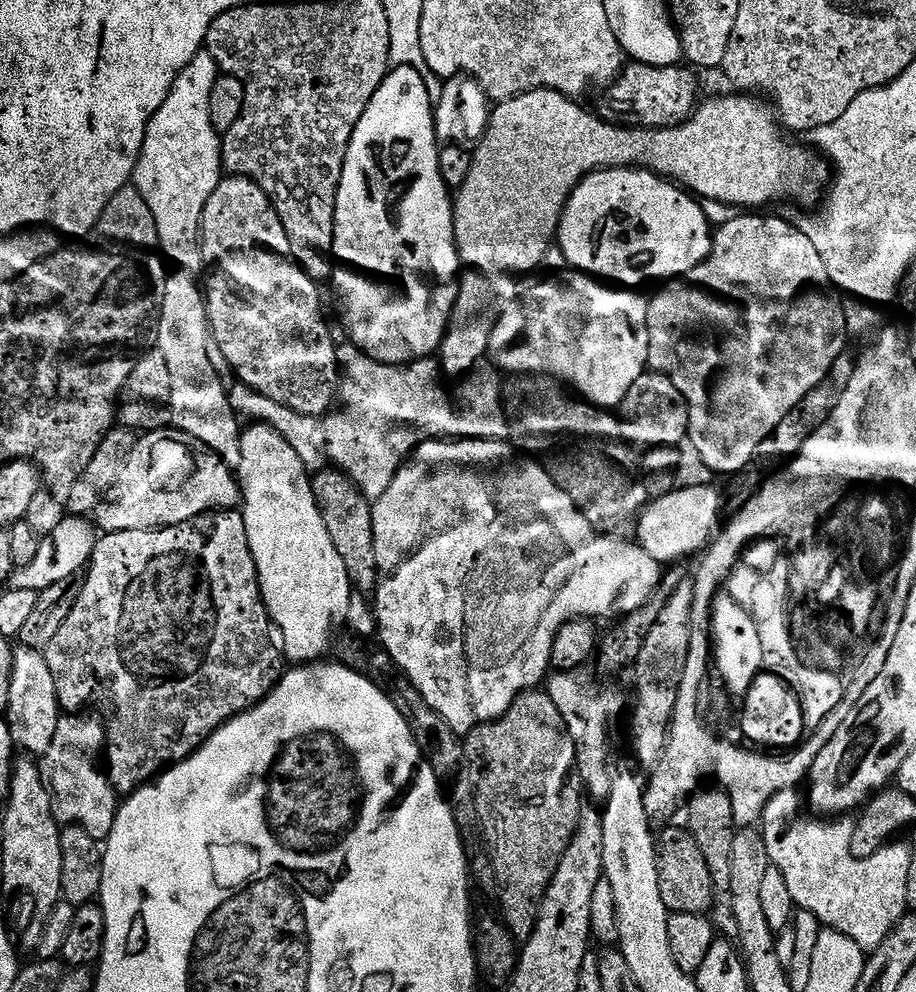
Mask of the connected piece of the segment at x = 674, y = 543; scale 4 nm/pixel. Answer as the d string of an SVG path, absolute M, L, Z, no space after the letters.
M712 486L677 487L665 496L655 497L645 504L644 509L638 514L634 524L635 543L639 544L642 550L646 550L646 554L650 554L650 558L657 560L661 566L675 565L683 556L692 556L695 552L703 553L721 527L720 496L714 489Z

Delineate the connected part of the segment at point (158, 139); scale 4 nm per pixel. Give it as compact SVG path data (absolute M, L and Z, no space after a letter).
M201 50L181 70L166 102L162 102L158 114L154 114L146 130L146 138L134 173L134 187L138 194L142 194L146 206L150 206L150 214L154 214L154 222L160 228L160 247L163 255L171 263L173 260L177 269L191 274L196 274L204 268L204 256L200 252L200 223L206 210L206 202L210 202L210 194L214 194L222 179L222 136L216 132L210 114L210 94L213 93L217 77L216 63L207 50Z

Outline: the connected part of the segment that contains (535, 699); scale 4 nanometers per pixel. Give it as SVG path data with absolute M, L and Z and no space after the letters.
M544 690L524 692L510 706L510 710L506 710L506 714L469 730L462 743L463 765L472 787L474 820L478 828L480 824L486 852L492 855L492 876L496 879L496 896L500 899L499 915L508 933L518 942L523 942L530 938L534 930L542 898L580 821L582 788L574 775L576 743L566 730L566 722L558 706L554 706Z

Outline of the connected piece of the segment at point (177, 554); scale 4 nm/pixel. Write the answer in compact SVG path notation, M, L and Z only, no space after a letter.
M239 511L206 512L203 516L195 516L190 522L182 522L169 528L122 530L101 535L94 546L92 563L83 577L83 582L78 602L74 602L74 610L70 610L70 618L66 618L62 630L58 630L54 642L50 642L50 646L44 649L43 655L54 676L57 702L65 713L76 714L87 709L84 708L87 704L100 704L99 715L102 717L106 733L108 783L121 797L127 798L145 784L155 780L165 766L181 764L187 756L193 756L229 720L249 712L255 704L261 704L268 697L268 693L276 687L276 667L279 666L281 657L278 655L278 644L274 639L274 625L268 618L268 611L260 593L250 542L246 538L244 518Z

